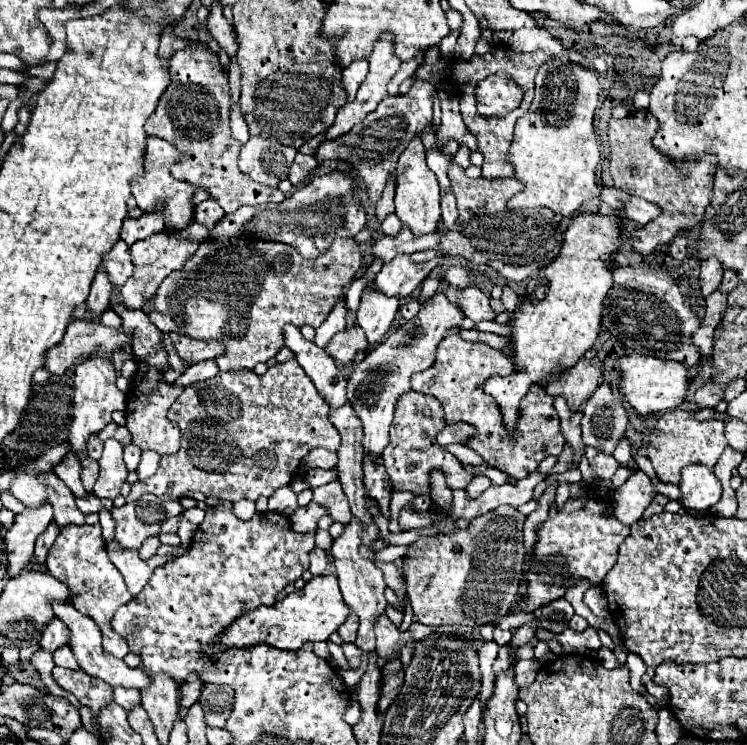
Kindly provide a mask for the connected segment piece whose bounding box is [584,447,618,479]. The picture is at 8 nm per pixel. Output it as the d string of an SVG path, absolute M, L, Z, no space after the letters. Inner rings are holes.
M586 447L586 453L584 455L588 457L590 465L594 467L596 475L600 479L610 479L614 475L614 471L618 469L618 463L616 463L614 457L608 457L608 455L604 455L602 451L598 451L594 447Z

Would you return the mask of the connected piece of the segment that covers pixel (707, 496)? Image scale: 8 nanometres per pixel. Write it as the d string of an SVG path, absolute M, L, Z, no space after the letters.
M690 465L682 469L682 505L686 509L702 511L716 505L722 497L722 483L706 465Z

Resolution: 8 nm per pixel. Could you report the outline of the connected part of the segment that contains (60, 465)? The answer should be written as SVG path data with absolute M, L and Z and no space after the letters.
M66 453L66 455L52 467L54 475L60 477L76 497L86 498L88 493L84 491L84 487L82 487L80 469L82 469L82 467L80 467L80 461L74 459L74 453L72 453L72 455Z

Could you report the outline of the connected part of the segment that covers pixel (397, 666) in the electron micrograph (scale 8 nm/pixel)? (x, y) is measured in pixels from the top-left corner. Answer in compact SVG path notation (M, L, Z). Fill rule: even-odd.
M400 659L388 661L382 667L382 671L384 671L384 681L382 681L382 693L380 693L380 701L378 701L380 713L384 713L390 707L390 703L396 699L402 683L404 683L404 667L402 667Z

